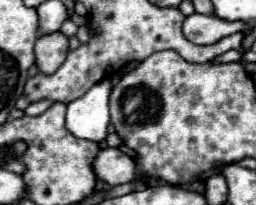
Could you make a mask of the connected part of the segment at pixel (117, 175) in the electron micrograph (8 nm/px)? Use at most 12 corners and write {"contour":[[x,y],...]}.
{"contour":[[120,148],[100,150],[94,174],[110,186],[136,178],[136,162]]}

